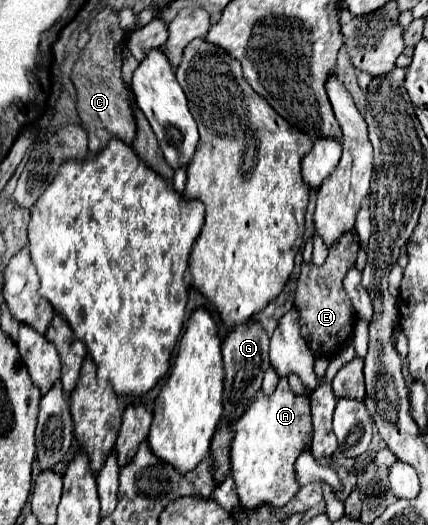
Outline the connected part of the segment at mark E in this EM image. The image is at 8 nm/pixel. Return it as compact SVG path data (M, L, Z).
M351 230L351 232L345 232L339 238L339 242L329 248L329 256L323 266L315 266L315 264L301 266L295 306L299 308L299 314L301 314L301 334L317 358L337 356L337 352L341 352L343 344L353 334L355 310L351 308L351 302L343 290L343 276L347 274L347 268L355 262L357 248L359 248L359 236L355 230Z

